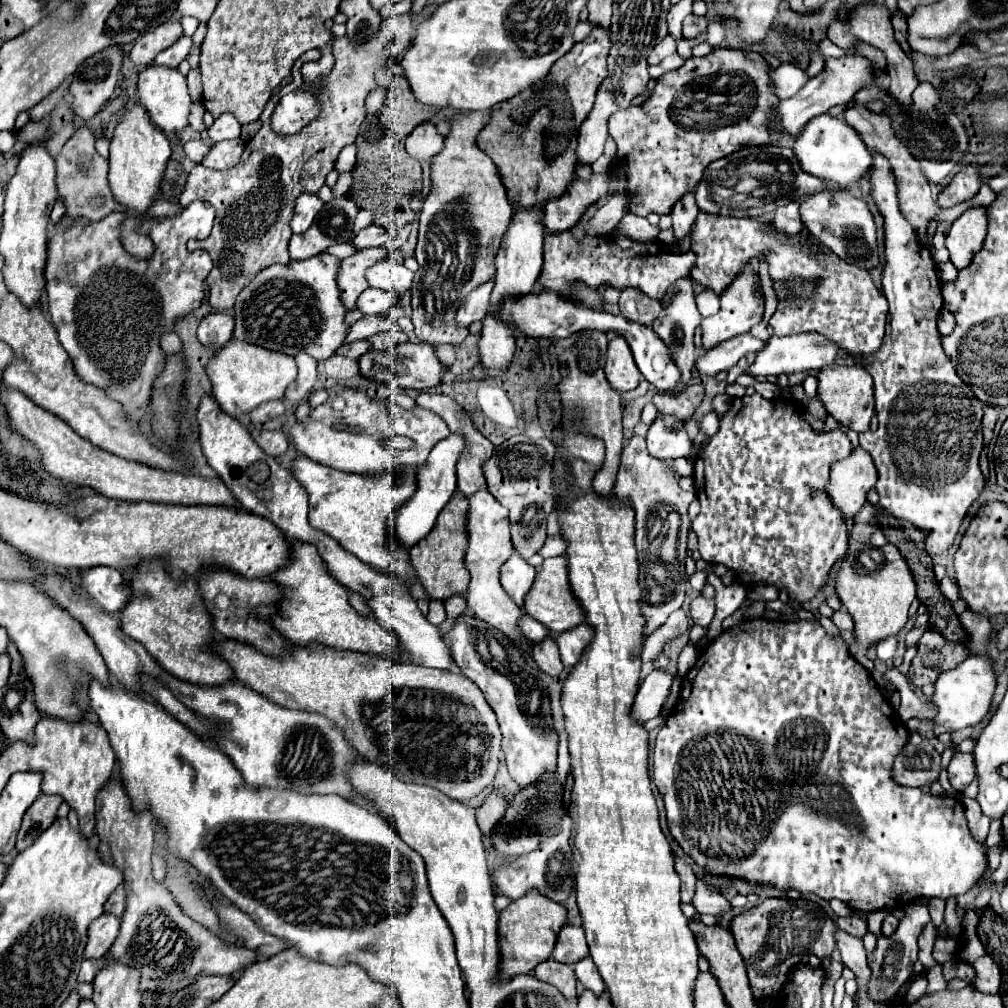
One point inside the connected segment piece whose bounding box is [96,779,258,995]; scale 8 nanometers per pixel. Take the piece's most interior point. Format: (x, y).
(170, 949)

